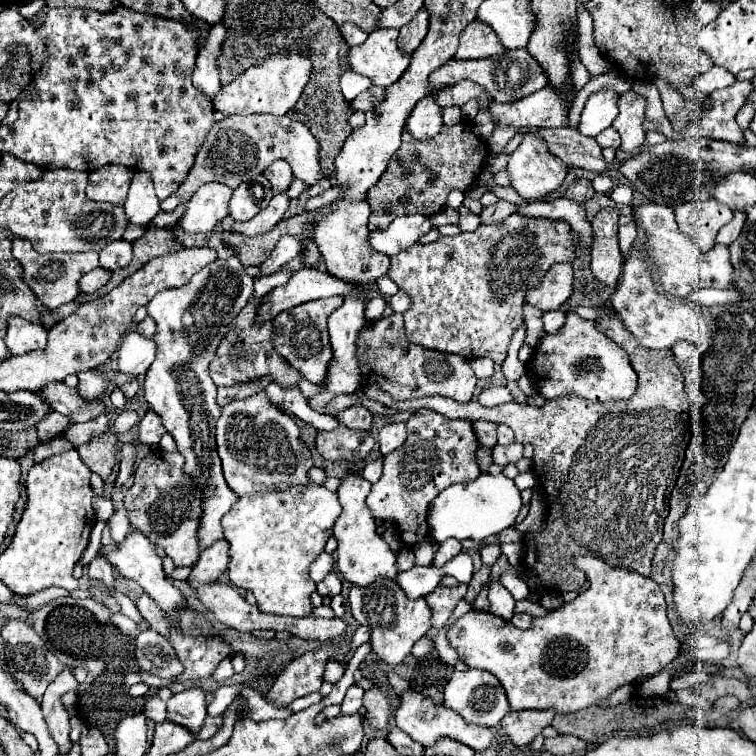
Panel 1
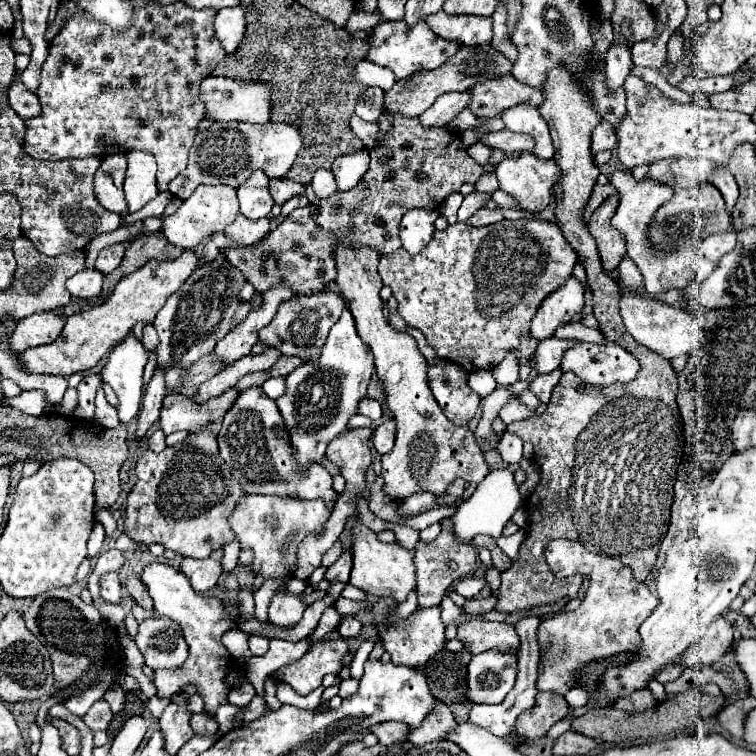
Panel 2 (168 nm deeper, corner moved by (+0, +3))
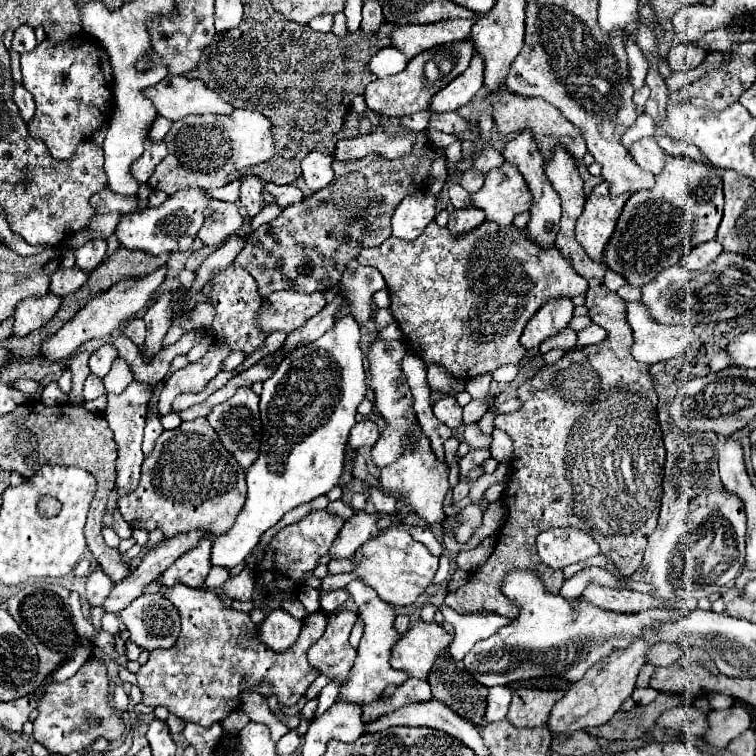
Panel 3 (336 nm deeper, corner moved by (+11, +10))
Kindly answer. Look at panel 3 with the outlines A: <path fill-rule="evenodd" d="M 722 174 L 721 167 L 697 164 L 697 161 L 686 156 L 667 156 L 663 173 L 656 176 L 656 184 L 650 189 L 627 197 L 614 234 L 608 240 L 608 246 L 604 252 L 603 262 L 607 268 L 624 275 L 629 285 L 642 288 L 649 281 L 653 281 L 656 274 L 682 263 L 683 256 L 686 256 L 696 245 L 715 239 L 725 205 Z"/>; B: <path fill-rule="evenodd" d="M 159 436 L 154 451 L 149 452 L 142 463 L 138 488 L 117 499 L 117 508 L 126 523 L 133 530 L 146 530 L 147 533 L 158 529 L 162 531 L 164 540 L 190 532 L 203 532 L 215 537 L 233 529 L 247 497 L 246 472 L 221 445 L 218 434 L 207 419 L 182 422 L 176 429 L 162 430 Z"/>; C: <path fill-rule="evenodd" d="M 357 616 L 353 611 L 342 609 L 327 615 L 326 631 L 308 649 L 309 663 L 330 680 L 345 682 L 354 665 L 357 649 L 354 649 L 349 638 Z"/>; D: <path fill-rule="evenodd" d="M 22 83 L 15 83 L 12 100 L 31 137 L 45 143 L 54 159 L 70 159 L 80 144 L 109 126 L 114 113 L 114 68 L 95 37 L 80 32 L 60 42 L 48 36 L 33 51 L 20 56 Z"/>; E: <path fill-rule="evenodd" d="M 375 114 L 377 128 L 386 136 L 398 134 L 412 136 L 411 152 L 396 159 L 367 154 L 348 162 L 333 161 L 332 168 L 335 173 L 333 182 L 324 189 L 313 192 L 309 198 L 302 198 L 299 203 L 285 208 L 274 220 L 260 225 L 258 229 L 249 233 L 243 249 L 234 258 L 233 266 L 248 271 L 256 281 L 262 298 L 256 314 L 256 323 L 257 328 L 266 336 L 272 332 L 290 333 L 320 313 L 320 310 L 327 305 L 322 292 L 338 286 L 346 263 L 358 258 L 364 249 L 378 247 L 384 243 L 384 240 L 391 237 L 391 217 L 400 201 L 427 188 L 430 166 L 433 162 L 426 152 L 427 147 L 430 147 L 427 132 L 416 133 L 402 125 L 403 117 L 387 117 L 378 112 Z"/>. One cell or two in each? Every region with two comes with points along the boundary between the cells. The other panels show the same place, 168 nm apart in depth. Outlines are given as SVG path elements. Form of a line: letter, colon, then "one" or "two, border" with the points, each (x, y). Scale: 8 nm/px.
A: one
B: one
C: one
D: two, border (21, 83), (34, 101), (34, 112), (27, 124)
E: two, border (321, 292), (305, 293), (296, 290), (280, 289), (270, 291), (262, 298)

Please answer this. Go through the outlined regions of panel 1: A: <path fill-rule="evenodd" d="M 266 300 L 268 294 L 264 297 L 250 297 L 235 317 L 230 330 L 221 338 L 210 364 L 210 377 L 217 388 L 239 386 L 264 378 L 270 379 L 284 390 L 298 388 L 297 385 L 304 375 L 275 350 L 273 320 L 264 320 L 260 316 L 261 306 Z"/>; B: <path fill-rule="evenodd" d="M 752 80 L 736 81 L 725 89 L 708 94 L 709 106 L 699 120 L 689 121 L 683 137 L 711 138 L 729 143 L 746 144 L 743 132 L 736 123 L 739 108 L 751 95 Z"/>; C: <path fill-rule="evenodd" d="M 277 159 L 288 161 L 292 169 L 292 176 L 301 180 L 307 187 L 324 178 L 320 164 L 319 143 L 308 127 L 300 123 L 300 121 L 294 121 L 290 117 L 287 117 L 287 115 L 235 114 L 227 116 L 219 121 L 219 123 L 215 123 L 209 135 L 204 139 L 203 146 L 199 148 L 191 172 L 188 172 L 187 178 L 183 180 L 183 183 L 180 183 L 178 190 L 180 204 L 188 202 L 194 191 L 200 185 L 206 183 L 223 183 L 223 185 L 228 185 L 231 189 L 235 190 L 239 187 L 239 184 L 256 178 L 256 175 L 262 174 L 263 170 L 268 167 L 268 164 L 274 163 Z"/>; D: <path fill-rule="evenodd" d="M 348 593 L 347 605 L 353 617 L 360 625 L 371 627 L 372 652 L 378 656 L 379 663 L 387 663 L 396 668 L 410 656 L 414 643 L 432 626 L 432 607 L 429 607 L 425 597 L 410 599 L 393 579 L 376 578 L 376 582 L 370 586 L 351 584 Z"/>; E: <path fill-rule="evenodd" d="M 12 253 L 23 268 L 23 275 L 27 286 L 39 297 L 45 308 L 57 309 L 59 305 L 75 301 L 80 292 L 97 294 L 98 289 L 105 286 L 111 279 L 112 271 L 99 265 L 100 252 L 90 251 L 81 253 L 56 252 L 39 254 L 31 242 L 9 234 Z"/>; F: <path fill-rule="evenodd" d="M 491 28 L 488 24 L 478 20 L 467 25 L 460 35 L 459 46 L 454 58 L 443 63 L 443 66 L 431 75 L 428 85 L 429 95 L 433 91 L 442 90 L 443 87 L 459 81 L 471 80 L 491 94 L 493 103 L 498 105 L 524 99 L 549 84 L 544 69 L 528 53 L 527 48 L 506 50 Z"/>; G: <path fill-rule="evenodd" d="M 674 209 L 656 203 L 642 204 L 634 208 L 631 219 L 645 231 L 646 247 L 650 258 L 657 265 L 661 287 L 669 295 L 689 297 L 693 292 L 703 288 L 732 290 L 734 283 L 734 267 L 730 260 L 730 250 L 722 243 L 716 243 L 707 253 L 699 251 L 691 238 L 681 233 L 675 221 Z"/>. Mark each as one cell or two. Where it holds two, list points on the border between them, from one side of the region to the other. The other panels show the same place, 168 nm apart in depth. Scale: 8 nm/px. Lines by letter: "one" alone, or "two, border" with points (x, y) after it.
A: one
B: one
C: one
D: one
E: two, border (99, 266), (89, 270), (78, 281), (77, 285), (80, 291)
F: two, border (505, 50), (499, 54), (482, 58), (454, 58)
G: one

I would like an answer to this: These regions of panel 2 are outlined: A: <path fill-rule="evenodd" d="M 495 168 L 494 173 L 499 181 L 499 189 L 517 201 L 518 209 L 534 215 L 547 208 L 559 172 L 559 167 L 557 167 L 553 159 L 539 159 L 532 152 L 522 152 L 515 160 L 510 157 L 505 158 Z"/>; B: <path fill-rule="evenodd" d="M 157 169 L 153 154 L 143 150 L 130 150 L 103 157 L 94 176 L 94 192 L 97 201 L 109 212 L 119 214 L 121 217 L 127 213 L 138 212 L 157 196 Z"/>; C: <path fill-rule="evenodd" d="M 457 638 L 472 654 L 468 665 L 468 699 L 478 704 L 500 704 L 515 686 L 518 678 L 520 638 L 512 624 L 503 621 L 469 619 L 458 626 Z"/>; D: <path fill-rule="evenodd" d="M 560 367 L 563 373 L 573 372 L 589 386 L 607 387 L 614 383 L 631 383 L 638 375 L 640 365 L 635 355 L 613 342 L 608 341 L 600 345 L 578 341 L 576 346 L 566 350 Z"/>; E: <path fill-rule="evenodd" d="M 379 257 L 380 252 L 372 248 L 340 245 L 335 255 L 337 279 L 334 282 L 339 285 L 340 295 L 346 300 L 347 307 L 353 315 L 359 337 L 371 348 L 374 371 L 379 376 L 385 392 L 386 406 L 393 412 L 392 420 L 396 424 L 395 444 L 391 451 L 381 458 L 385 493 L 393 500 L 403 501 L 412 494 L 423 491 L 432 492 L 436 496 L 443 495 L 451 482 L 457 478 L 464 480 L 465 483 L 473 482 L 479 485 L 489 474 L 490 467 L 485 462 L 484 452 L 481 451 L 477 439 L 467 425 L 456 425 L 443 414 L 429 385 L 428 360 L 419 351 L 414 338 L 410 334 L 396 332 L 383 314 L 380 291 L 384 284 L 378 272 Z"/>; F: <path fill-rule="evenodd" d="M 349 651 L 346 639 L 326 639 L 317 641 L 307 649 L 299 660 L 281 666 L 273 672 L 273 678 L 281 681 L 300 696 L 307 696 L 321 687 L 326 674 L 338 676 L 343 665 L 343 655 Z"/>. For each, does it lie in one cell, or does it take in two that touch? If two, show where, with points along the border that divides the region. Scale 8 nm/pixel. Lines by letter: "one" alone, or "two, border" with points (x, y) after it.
A: one
B: two, border (124, 153), (126, 169), (123, 178), (123, 193), (128, 212)
C: two, border (517, 653), (515, 651), (491, 648), (472, 655)
D: one
E: one
F: one

